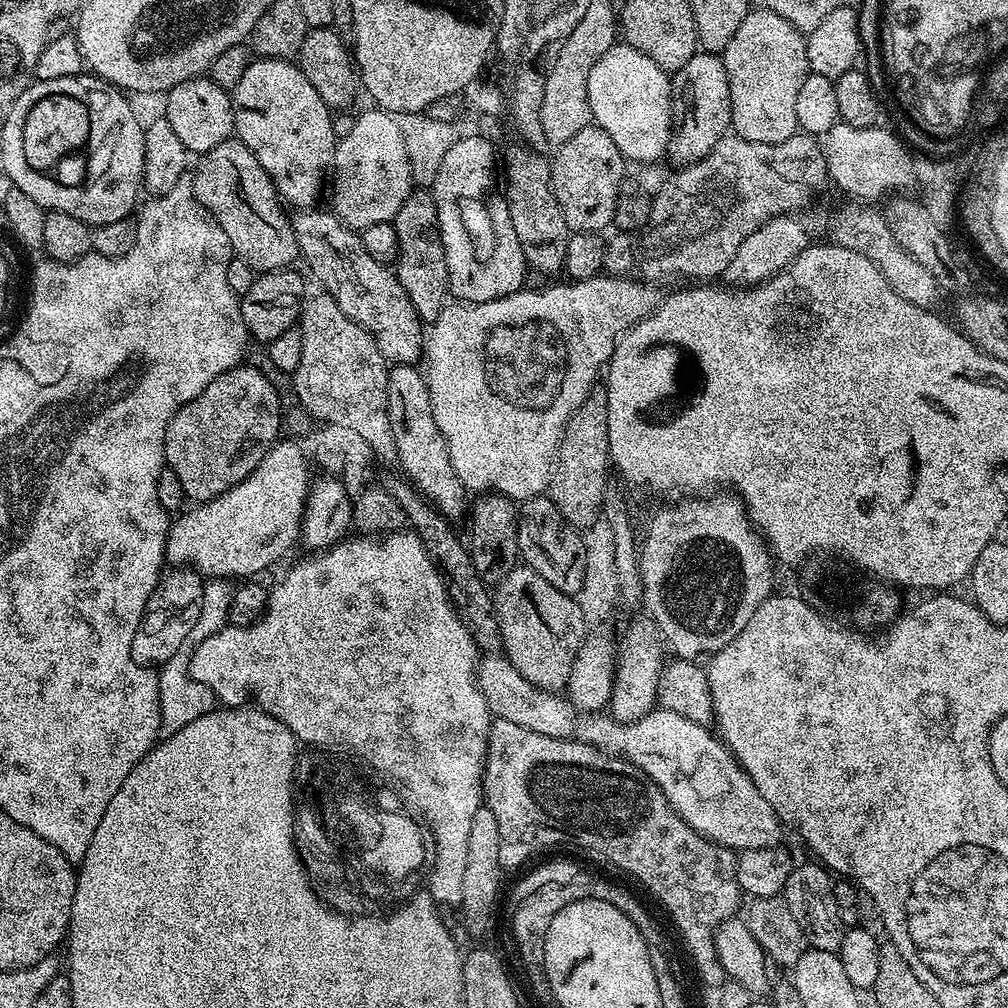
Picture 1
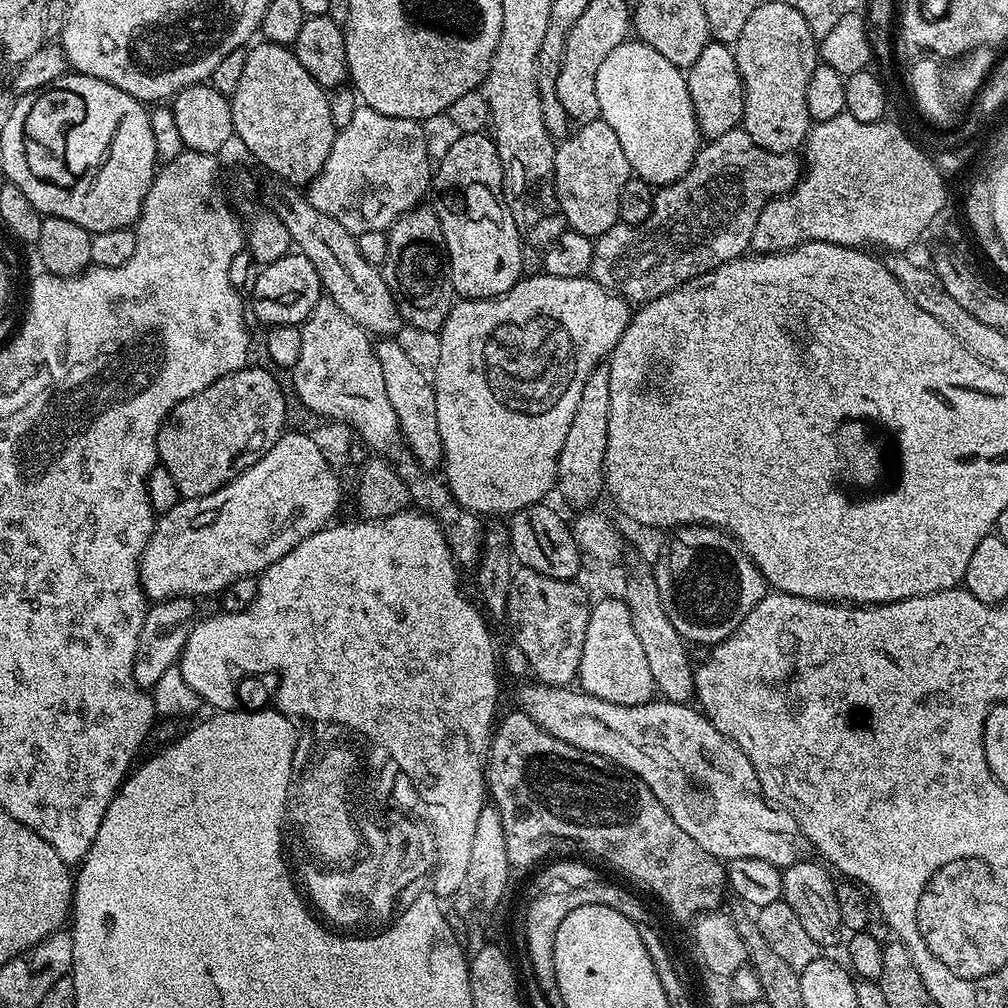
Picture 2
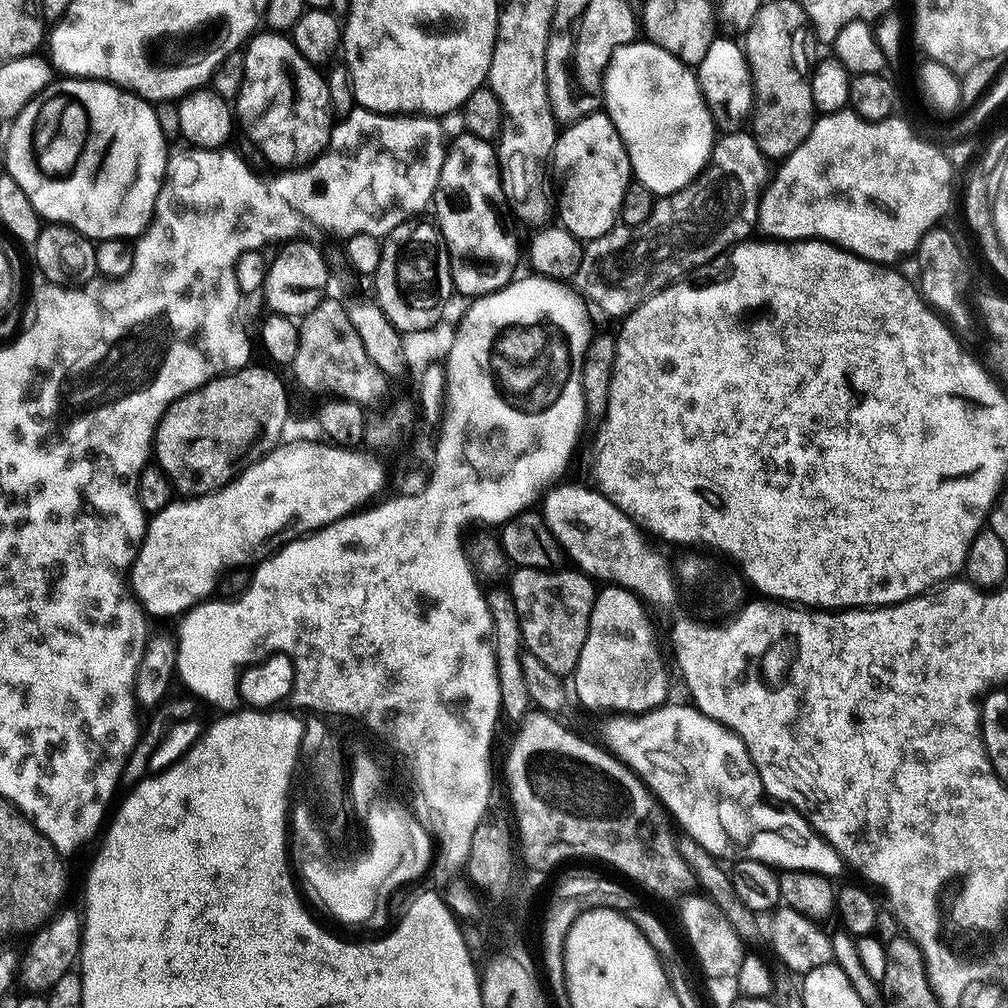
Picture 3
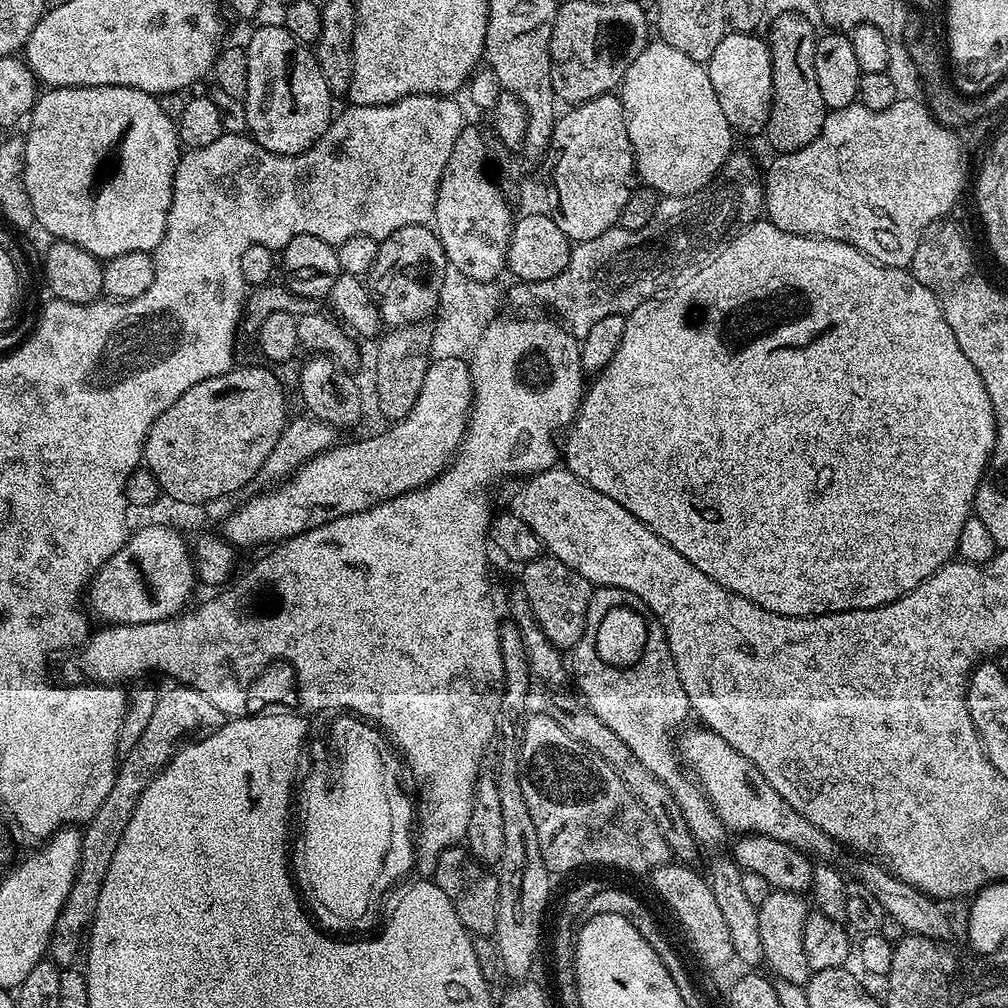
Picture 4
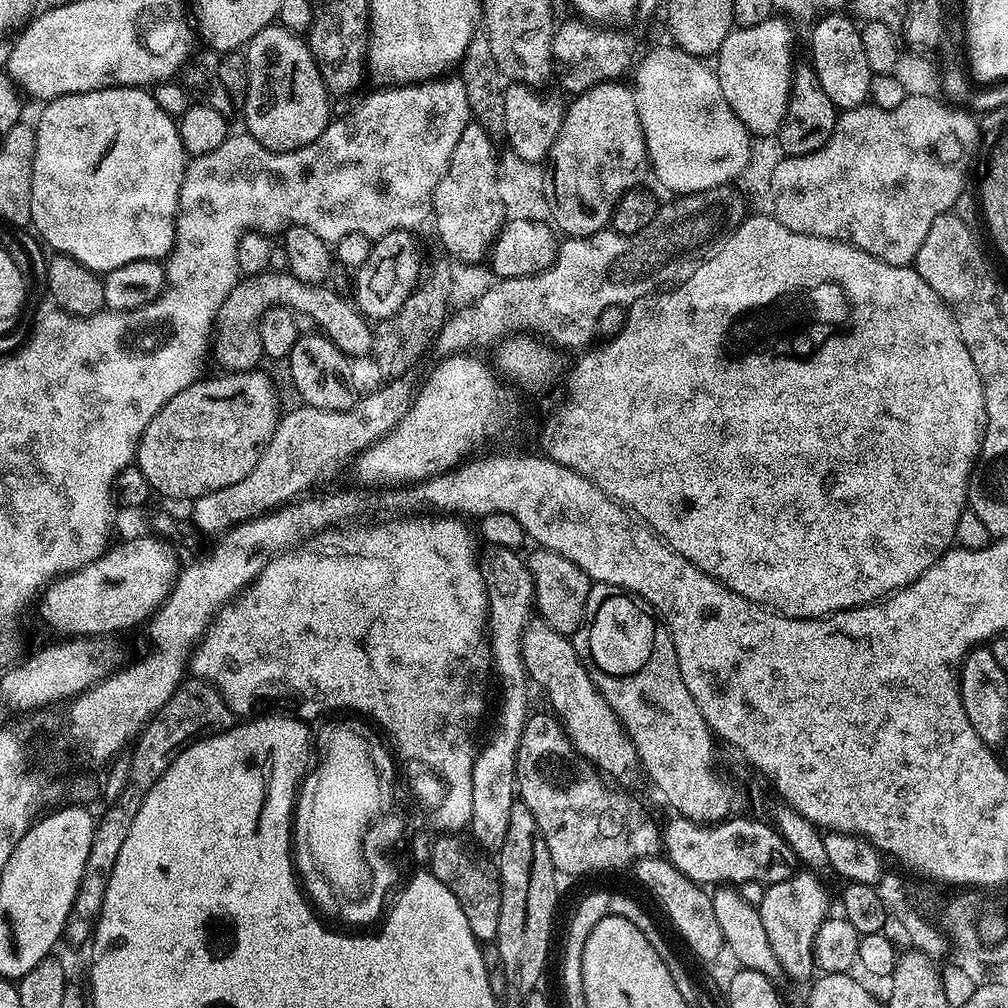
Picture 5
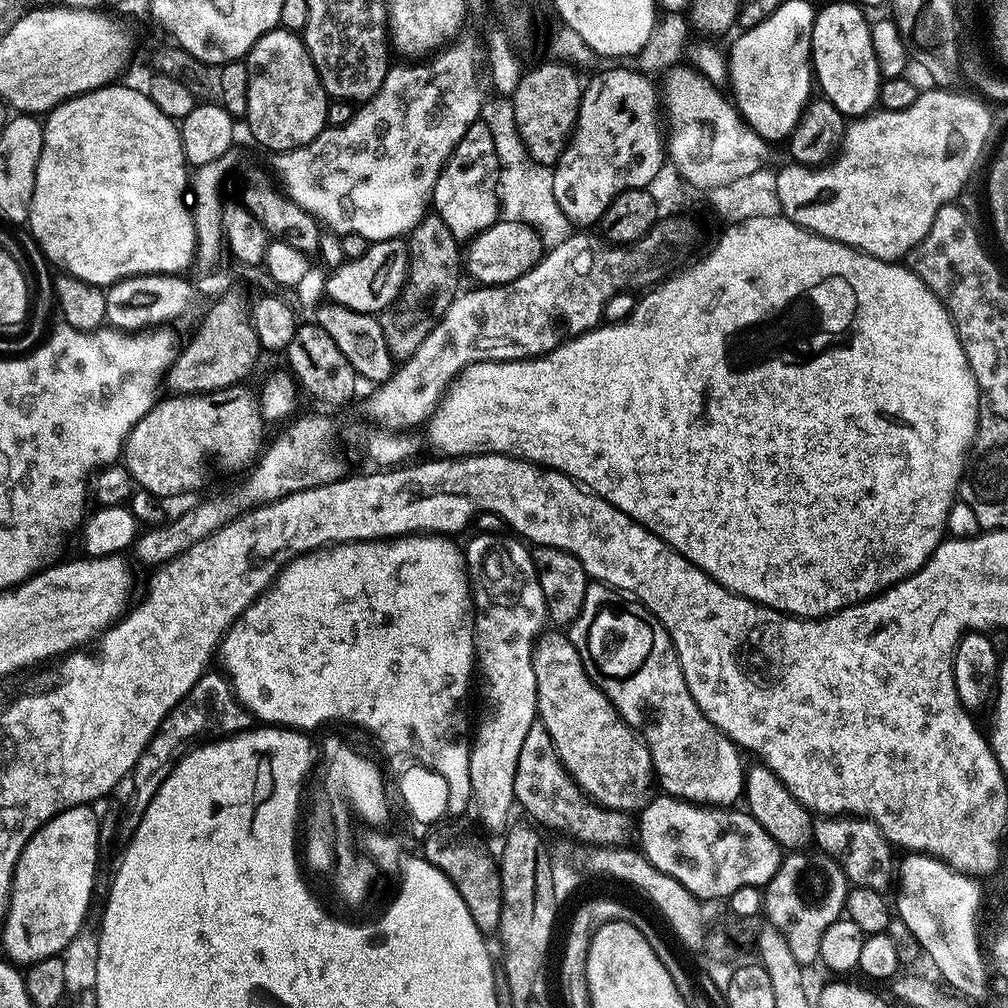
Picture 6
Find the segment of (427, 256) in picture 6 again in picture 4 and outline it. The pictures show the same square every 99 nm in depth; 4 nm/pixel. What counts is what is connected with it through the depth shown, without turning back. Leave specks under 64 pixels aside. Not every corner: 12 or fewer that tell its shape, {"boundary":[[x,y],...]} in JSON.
{"boundary":[[427,323],[392,326],[376,348],[376,404],[404,420],[432,354]]}

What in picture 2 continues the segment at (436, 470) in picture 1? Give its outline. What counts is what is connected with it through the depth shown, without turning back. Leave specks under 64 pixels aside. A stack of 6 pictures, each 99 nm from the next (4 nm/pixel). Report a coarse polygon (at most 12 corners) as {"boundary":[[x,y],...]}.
{"boundary":[[399,339],[374,347],[410,455],[444,462],[436,390]]}

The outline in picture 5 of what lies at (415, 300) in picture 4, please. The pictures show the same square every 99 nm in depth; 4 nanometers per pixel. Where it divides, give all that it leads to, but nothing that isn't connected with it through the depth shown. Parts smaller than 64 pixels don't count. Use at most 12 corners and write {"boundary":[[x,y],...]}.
{"boundary":[[408,230],[387,232],[355,269],[354,303],[392,316],[421,279]]}

